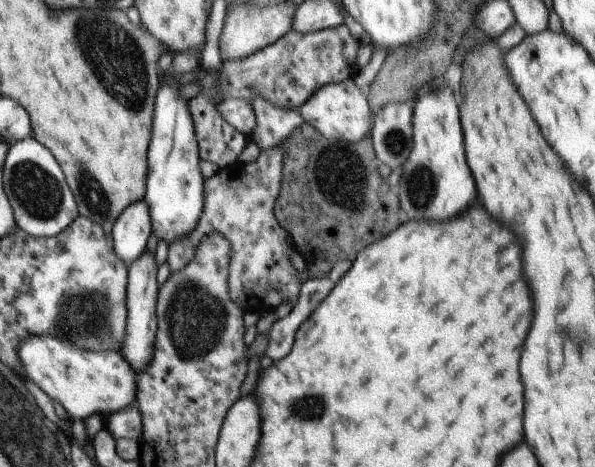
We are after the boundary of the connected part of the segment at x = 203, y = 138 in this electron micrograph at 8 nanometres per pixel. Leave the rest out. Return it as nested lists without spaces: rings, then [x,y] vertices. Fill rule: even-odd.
[[[194,92],[188,101],[188,110],[193,120],[200,159],[224,170],[233,163],[238,164],[237,158],[250,138],[228,124],[219,115],[216,105],[208,96]]]

